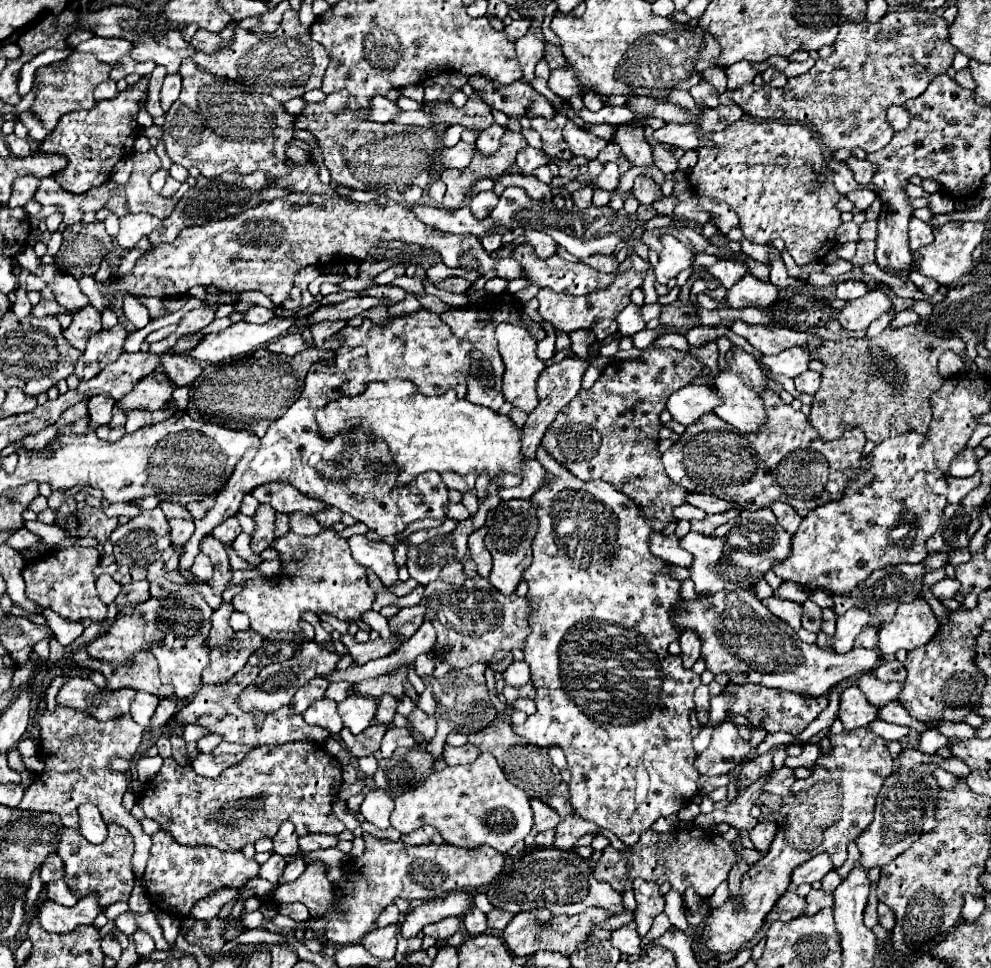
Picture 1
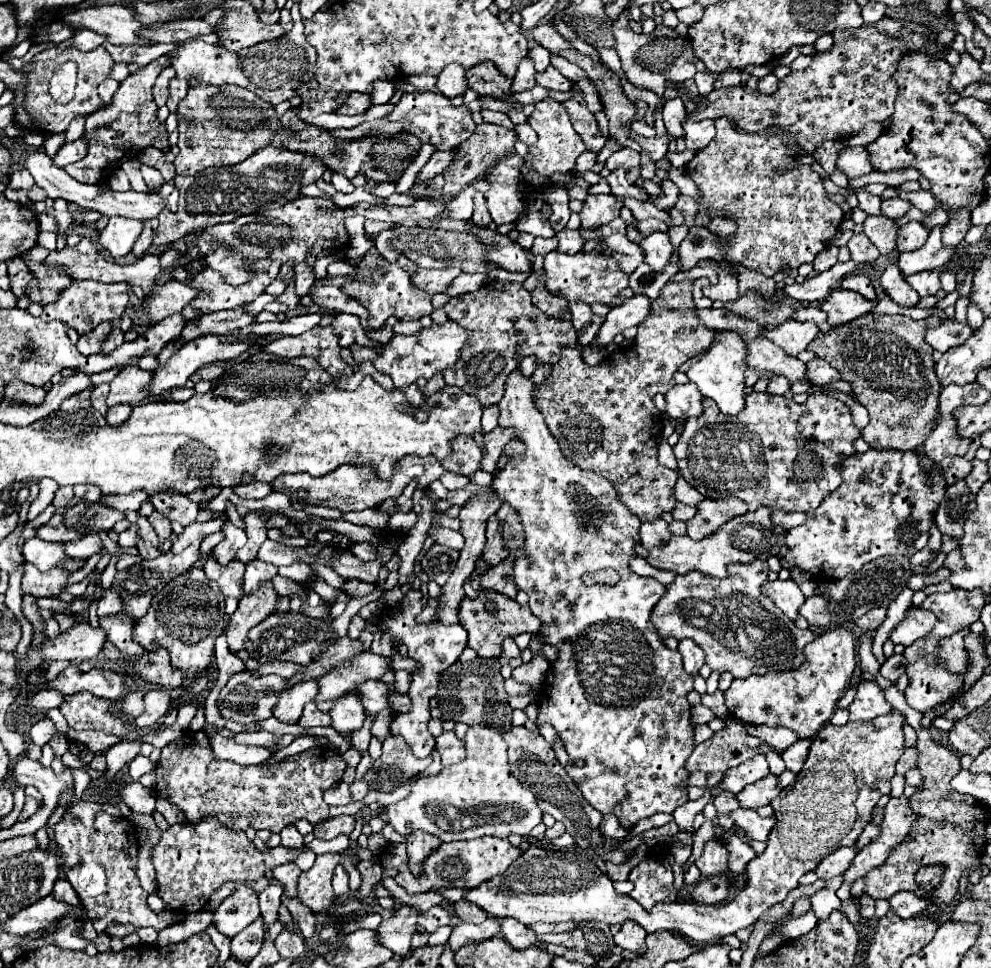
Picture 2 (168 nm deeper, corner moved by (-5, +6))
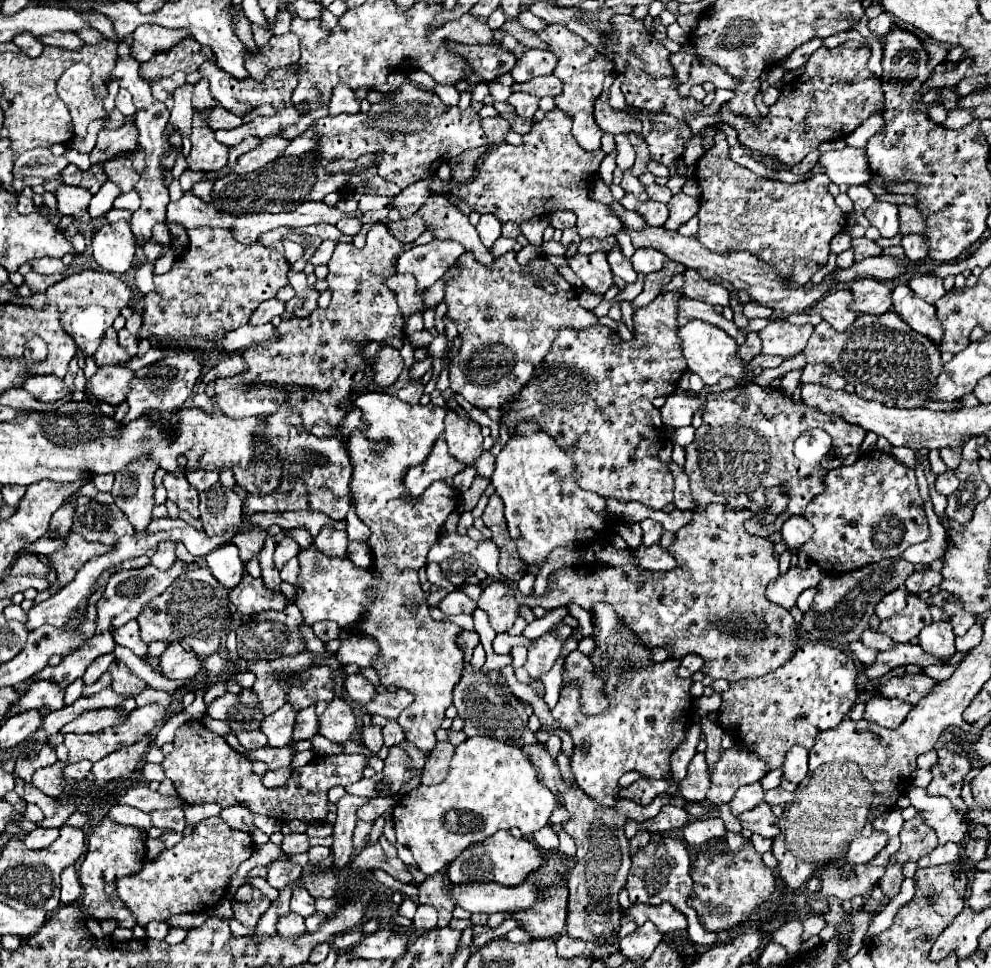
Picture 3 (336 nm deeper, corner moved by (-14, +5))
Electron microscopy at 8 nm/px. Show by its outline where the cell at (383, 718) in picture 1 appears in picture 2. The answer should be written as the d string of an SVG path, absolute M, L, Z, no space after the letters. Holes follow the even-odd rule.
M365 680L365 686L361 690L355 690L361 696L361 702L365 706L367 714L377 714L383 708L387 708L387 686L379 680Z

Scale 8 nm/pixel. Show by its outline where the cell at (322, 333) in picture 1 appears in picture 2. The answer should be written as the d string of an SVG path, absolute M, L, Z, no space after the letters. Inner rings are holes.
M337 314L335 320L333 320L333 328L335 328L337 334L341 334L341 340L339 340L341 346L353 346L359 340L361 346L371 346L377 352L381 352L381 344L377 340L371 340L365 334L365 330L363 330L357 316L353 316L353 314Z

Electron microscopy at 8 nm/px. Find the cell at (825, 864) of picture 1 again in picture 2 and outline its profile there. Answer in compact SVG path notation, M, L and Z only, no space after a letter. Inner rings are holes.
M851 846L851 848L839 848L835 850L833 854L829 854L829 858L821 860L821 864L815 868L815 874L821 878L821 880L829 880L829 878L835 878L835 876L841 876L849 870L853 858L857 856L857 848Z

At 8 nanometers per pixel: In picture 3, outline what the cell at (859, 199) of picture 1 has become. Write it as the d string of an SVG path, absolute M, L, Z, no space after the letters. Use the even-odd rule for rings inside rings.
M874 201L866 211L864 211L866 219L870 221L872 227L876 227L882 237L894 237L900 229L898 223L898 207L886 201Z

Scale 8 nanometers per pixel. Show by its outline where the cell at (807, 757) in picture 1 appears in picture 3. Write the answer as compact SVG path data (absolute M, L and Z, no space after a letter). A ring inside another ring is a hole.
M794 745L784 759L784 777L792 783L800 783L808 773L808 751L800 745Z

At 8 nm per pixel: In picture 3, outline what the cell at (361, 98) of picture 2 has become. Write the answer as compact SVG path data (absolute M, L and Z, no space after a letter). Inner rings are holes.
M338 85L332 91L332 99L330 99L330 115L356 115L360 113L360 101L354 95L354 91L346 85Z

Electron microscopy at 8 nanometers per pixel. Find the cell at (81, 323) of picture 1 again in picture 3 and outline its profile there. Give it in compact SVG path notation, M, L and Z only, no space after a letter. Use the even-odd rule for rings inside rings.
M108 329L106 335L104 335L104 339L102 339L102 345L94 353L94 359L96 359L98 365L120 365L126 359L130 359L130 355L118 343L116 331L114 329Z

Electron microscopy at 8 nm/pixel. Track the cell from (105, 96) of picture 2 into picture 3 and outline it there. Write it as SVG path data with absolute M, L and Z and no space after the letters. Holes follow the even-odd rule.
M120 89L120 91L118 91L118 95L116 95L116 109L118 109L124 117L132 117L132 115L134 115L136 107L134 107L134 103L132 103L132 99L130 99L130 93L128 93L126 89Z

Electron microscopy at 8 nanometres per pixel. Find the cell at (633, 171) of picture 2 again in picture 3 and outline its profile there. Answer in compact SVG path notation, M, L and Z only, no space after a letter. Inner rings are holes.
M630 169L624 171L624 179L622 179L620 185L622 185L622 189L624 189L626 193L634 193L640 201L646 201L646 199L648 199L644 185L638 181L638 177L634 177L634 175L630 173Z

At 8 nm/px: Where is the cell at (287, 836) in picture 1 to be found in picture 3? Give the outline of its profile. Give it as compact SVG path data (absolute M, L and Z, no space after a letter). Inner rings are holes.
M290 833L282 841L282 849L286 855L306 853L310 849L310 837L306 833Z

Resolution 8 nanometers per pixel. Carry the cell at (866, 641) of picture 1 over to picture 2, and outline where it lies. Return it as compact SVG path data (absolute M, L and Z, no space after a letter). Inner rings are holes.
M873 608L873 610L869 610L863 618L859 618L855 624L857 624L861 630L877 630L877 628L883 624L885 614L887 614L885 608Z

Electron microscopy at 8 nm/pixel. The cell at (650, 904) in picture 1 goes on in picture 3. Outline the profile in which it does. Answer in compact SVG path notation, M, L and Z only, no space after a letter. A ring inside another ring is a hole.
M664 837L660 843L648 843L632 857L632 869L628 873L626 889L632 903L646 903L646 905L662 905L664 901L672 903L678 911L690 917L694 911L688 907L690 897L690 857L684 841Z

